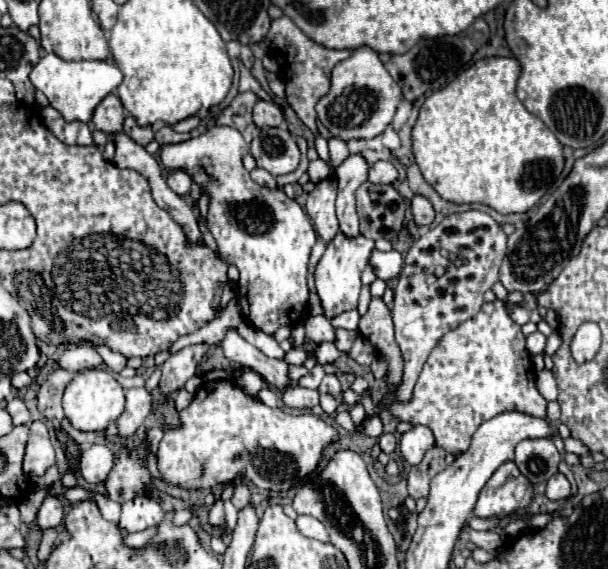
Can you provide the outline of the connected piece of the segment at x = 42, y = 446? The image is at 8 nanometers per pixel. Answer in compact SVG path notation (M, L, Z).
M36 420L30 424L26 456L24 456L24 472L28 476L44 476L44 472L54 466L54 446L48 436L48 428L44 422Z

